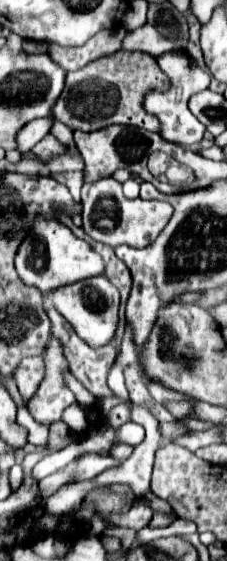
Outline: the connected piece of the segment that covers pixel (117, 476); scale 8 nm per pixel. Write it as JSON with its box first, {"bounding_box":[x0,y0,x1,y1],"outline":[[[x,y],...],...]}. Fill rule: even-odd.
{"bounding_box":[70,396,160,496],"outline":[[[113,396],[111,400],[108,399],[109,398],[101,399],[97,403],[102,415],[106,415],[106,405],[118,405],[126,403],[126,405],[130,407],[130,421],[134,421],[134,423],[140,423],[140,425],[146,429],[146,439],[144,439],[144,443],[140,443],[140,445],[134,449],[134,453],[130,455],[130,459],[126,459],[126,461],[122,463],[122,466],[109,468],[90,481],[70,484],[70,496],[84,496],[88,491],[94,489],[94,487],[115,484],[116,482],[129,485],[132,489],[134,489],[134,491],[136,491],[136,493],[138,493],[138,495],[142,495],[142,493],[150,491],[150,485],[148,485],[148,483],[150,483],[150,475],[152,475],[154,451],[160,447],[158,421],[156,421],[156,417],[154,417],[154,415],[152,415],[148,409],[144,409],[144,407],[140,407],[140,405],[134,405],[132,401],[124,401],[120,398],[117,398],[116,396]]]}

